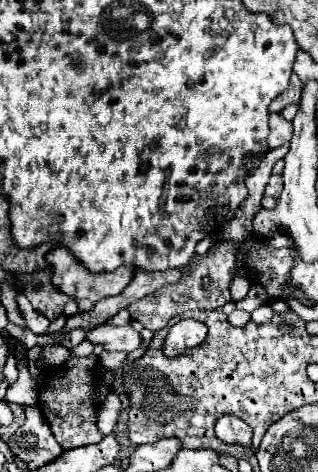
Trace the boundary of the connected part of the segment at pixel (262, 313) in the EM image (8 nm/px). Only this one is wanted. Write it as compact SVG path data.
M260 306L260 308L256 308L256 310L252 312L252 320L258 322L258 324L270 322L272 318L274 318L274 310L272 310L270 306Z

